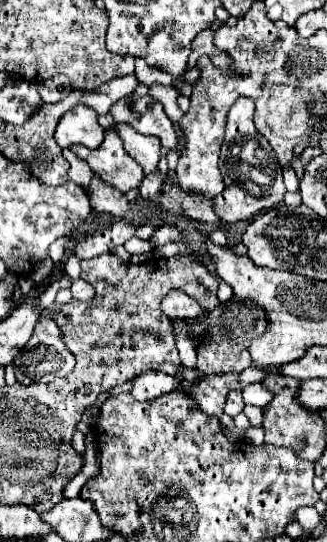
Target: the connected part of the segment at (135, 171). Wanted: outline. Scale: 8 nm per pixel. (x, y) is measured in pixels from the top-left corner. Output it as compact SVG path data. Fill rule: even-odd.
M105 130L105 140L99 148L91 150L85 146L69 146L77 156L89 162L93 174L97 174L109 186L123 194L137 188L143 180L143 168L125 152L123 140L115 130Z

